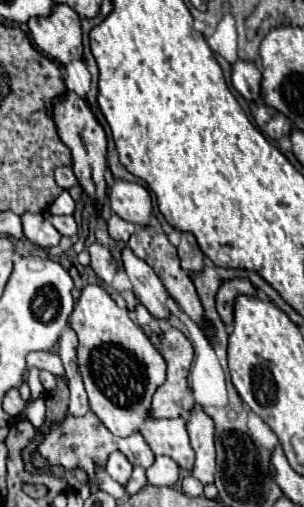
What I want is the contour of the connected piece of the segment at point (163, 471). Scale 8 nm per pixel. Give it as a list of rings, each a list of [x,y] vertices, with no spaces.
[[[156,456],[154,464],[146,470],[146,478],[152,486],[174,486],[178,482],[178,464],[168,456]]]

